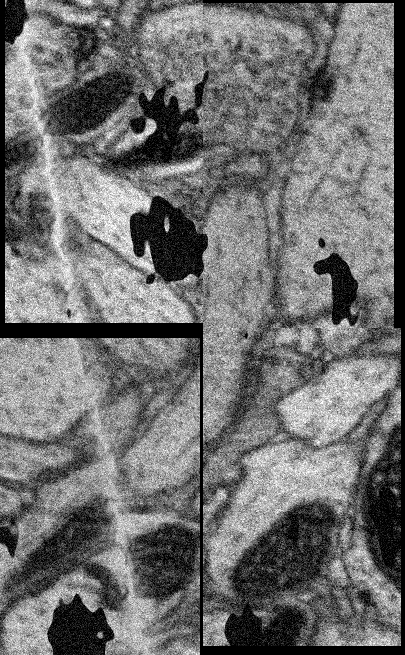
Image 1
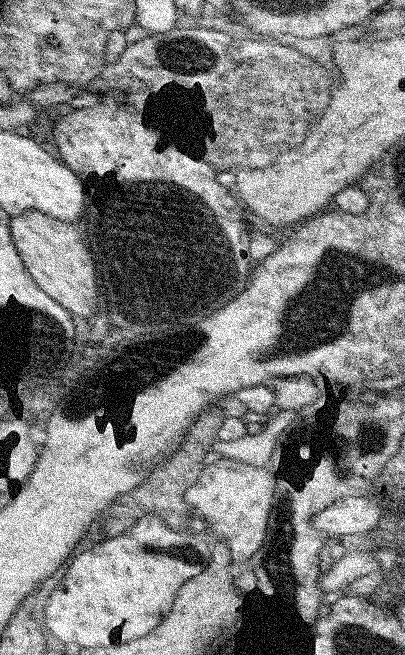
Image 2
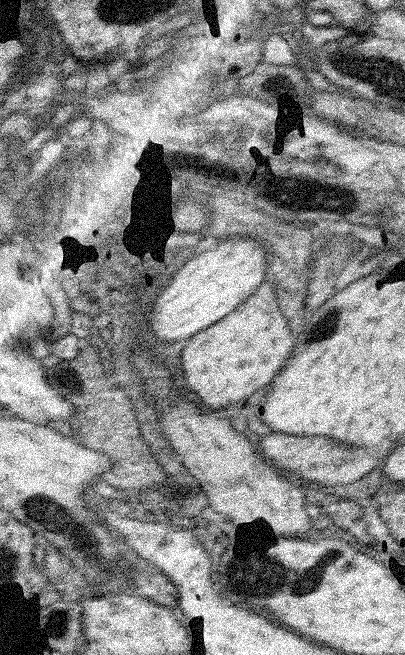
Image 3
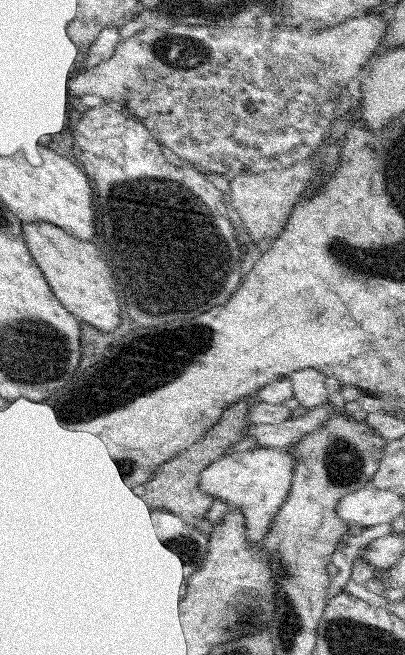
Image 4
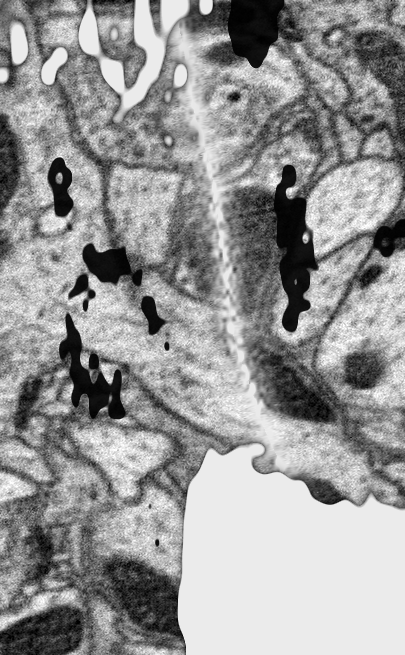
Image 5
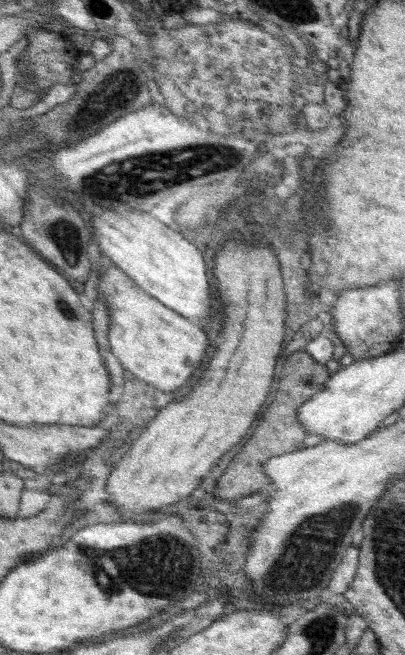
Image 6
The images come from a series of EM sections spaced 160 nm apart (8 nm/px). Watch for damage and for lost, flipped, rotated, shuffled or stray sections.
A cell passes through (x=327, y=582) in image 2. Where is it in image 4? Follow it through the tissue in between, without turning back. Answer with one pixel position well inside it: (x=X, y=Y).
(x=384, y=553)

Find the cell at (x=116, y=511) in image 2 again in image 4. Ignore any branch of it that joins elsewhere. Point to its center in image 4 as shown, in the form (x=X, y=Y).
(x=175, y=487)

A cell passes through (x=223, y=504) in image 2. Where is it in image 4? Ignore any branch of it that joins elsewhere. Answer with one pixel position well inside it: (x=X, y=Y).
(x=257, y=481)

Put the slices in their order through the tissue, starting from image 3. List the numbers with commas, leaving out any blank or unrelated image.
3, 6, 1, 5, 4, 2

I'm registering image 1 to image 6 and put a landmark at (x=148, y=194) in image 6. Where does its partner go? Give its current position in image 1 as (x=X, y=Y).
(x=151, y=179)

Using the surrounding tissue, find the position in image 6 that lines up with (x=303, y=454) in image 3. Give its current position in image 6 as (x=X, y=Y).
(x=97, y=448)

